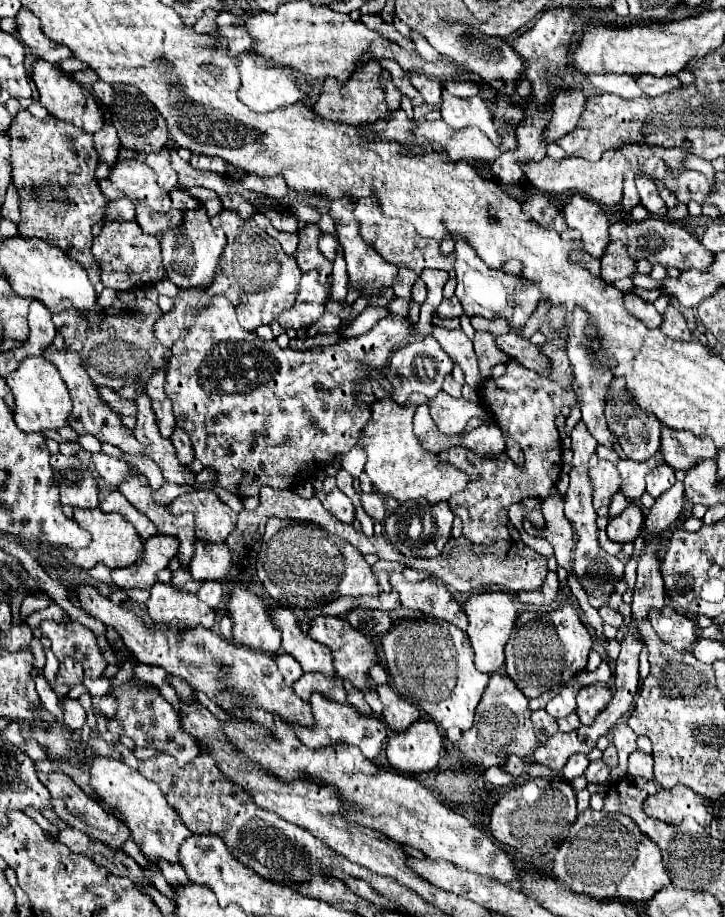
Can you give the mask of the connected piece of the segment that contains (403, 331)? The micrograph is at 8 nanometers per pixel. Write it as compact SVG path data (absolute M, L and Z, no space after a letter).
M213 296L209 300L209 304L203 306L203 312L195 318L195 324L191 324L191 328L187 328L187 332L183 332L183 336L171 348L173 354L171 354L171 362L169 362L169 368L167 368L165 392L167 392L167 396L173 402L173 414L175 414L177 426L183 428L189 434L189 438L191 438L191 444L193 444L193 450L195 450L195 458L205 468L217 470L217 474L219 474L219 478L215 482L217 486L223 486L225 490L233 492L235 496L255 496L263 486L297 488L299 484L307 482L309 478L313 478L323 468L319 464L325 464L331 456L345 454L345 452L349 452L355 446L355 442L359 440L359 432L363 430L363 424L367 424L367 420L371 418L367 404L357 400L357 392L361 392L357 382L365 380L373 368L385 368L387 358L397 348L401 348L405 344L405 340L409 338L409 332L411 332L411 328L407 324L407 320L403 320L399 316L387 316L387 318L381 318L365 334L355 336L355 338L345 338L345 340L341 340L337 344L331 344L331 346L311 348L311 350L293 350L293 348L285 348L283 350L283 348L279 348L279 344L275 340L265 342L255 332L243 332L243 328L237 322L233 304L225 296Z

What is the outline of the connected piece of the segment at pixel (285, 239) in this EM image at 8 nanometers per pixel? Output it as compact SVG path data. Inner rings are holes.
M282 232L282 234L273 234L273 238L279 240L279 244L283 246L283 250L285 250L287 254L293 254L293 252L297 250L297 244L299 244L297 234Z

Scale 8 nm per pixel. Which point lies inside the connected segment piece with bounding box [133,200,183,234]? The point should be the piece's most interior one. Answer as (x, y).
(152, 222)

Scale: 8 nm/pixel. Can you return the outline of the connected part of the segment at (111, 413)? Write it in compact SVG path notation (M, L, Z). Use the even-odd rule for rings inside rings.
M51 344L51 346L47 346L47 348L43 350L43 356L45 356L49 362L53 362L53 364L57 366L57 370L59 370L59 374L61 374L61 378L63 378L63 382L65 382L69 394L71 394L73 410L71 410L69 426L71 426L79 436L91 434L91 436L95 436L99 442L113 444L113 446L121 448L121 450L127 452L127 454L133 454L133 456L143 456L143 454L145 454L143 448L139 446L139 442L135 440L133 432L121 422L121 416L119 416L115 410L111 410L111 408L107 406L107 402L101 400L99 386L93 384L91 376L87 376L87 370L85 370L83 364L81 364L83 360L79 358L79 352L57 350L57 348Z

